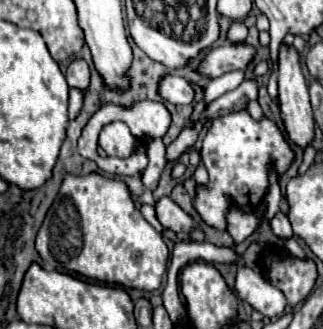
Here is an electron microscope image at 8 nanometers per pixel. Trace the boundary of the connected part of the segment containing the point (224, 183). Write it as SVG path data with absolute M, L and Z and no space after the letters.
M246 110L216 118L208 128L200 154L208 168L208 184L196 186L194 208L200 218L216 230L226 230L226 214L230 208L254 212L268 192L268 174L276 172L278 178L282 178L296 158L290 142L274 120L268 116L254 120Z

